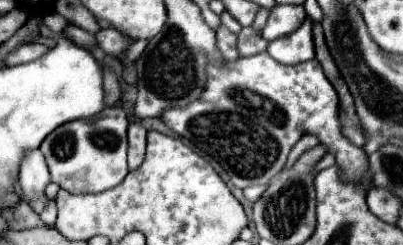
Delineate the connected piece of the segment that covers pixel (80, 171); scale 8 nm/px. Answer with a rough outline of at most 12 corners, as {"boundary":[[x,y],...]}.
{"boundary":[[122,107],[54,129],[40,145],[74,195],[122,183]]}

